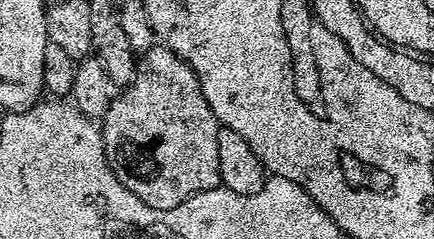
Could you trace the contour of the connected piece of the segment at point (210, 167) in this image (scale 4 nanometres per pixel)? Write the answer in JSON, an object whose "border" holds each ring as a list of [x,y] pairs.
{"border":[[[155,44],[150,50],[141,54],[135,64],[134,81],[122,93],[112,99],[102,116],[101,129],[103,131],[103,147],[105,148],[109,168],[117,176],[117,180],[121,180],[121,184],[125,184],[125,188],[129,188],[129,192],[133,192],[133,196],[137,196],[145,204],[149,204],[153,208],[158,210],[177,208],[177,204],[189,200],[195,194],[199,194],[203,190],[216,189],[220,185],[221,137],[219,138],[219,133],[221,133],[221,127],[219,122],[215,119],[213,108],[209,108],[209,100],[205,100],[199,77],[193,72],[193,68],[187,62],[181,61],[172,50],[167,49],[162,44]]]}

